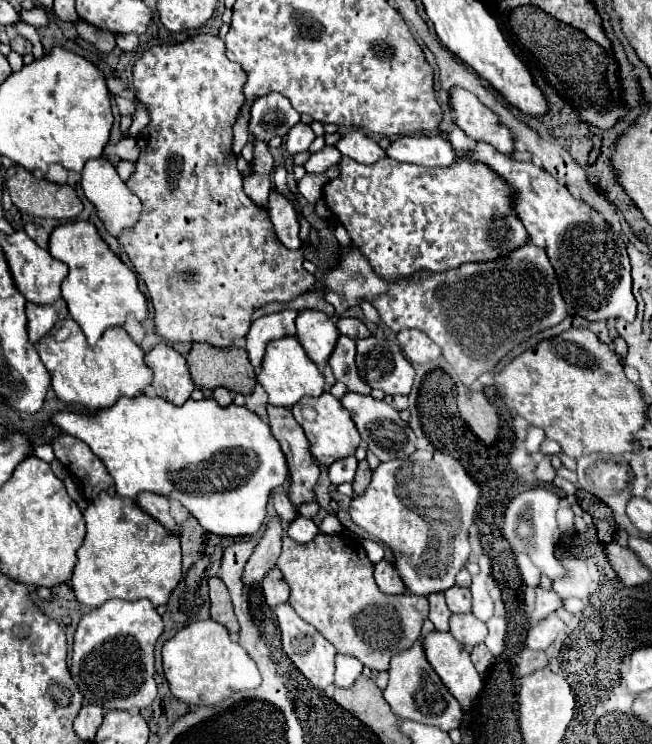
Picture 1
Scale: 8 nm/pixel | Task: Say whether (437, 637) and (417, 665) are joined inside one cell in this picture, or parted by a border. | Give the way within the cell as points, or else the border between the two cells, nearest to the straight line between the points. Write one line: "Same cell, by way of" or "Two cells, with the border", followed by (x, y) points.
Two cells, with the border (421, 641), (428, 664), (432, 665), (436, 676), (440, 677), (448, 692), (459, 701), (462, 710), (465, 711)

